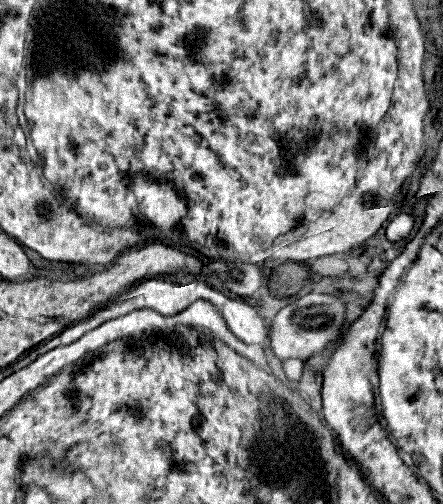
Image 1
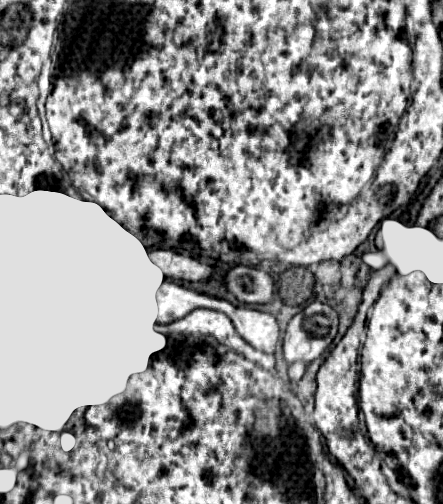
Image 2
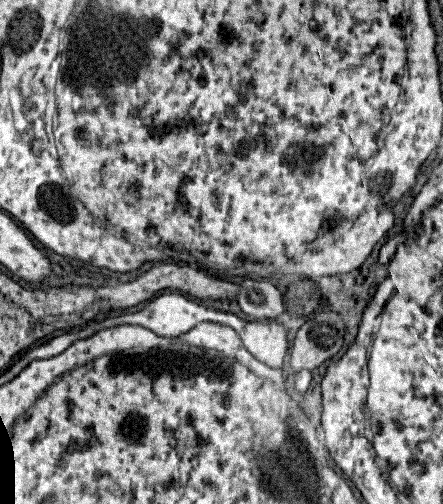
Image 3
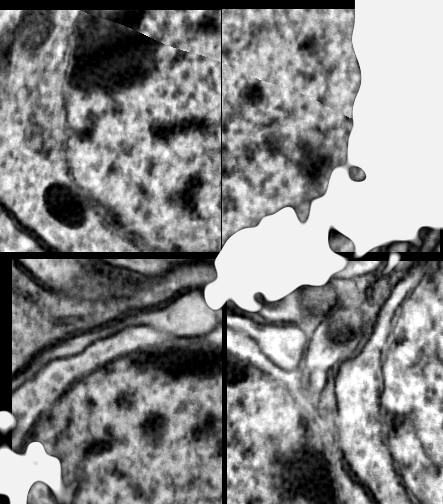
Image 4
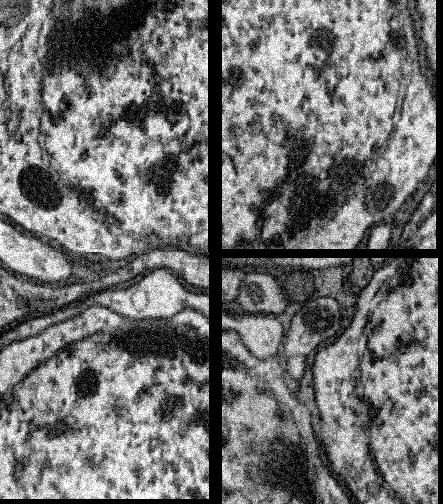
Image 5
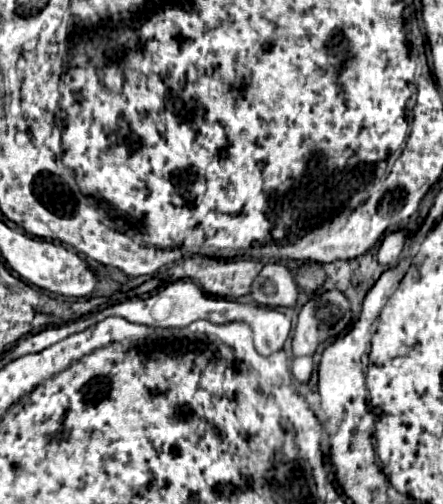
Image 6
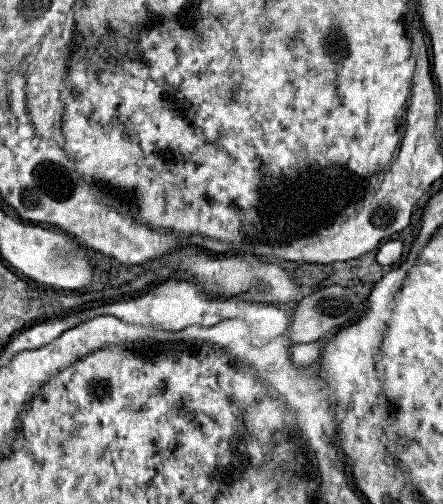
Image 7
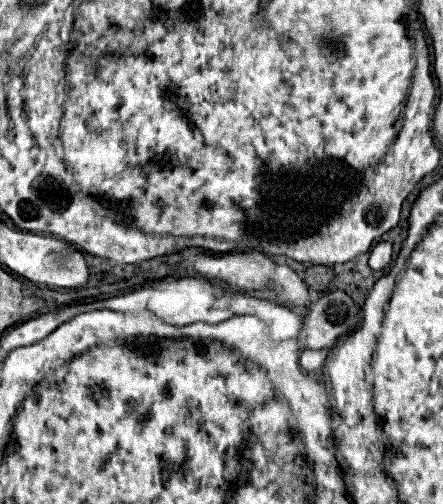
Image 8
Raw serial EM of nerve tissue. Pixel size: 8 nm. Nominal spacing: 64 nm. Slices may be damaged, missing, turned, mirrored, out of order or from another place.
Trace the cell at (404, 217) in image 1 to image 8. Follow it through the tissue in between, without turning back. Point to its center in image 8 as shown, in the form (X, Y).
(381, 256)

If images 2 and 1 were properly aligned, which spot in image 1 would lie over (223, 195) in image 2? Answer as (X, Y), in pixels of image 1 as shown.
(213, 190)

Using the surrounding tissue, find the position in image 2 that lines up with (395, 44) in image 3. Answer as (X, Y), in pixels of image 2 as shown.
(400, 57)

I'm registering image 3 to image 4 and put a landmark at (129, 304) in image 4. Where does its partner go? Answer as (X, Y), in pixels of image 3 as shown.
(109, 304)

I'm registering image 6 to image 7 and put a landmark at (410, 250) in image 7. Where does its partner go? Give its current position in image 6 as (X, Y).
(412, 244)

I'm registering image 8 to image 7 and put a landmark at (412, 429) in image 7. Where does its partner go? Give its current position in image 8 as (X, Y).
(398, 442)

